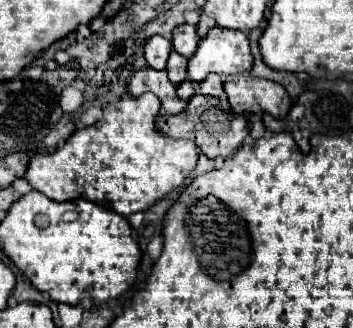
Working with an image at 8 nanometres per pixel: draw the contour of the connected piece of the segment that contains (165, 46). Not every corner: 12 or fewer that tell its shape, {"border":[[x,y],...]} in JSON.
{"border":[[161,35],[145,43],[145,61],[153,69],[165,69],[171,41]]}

